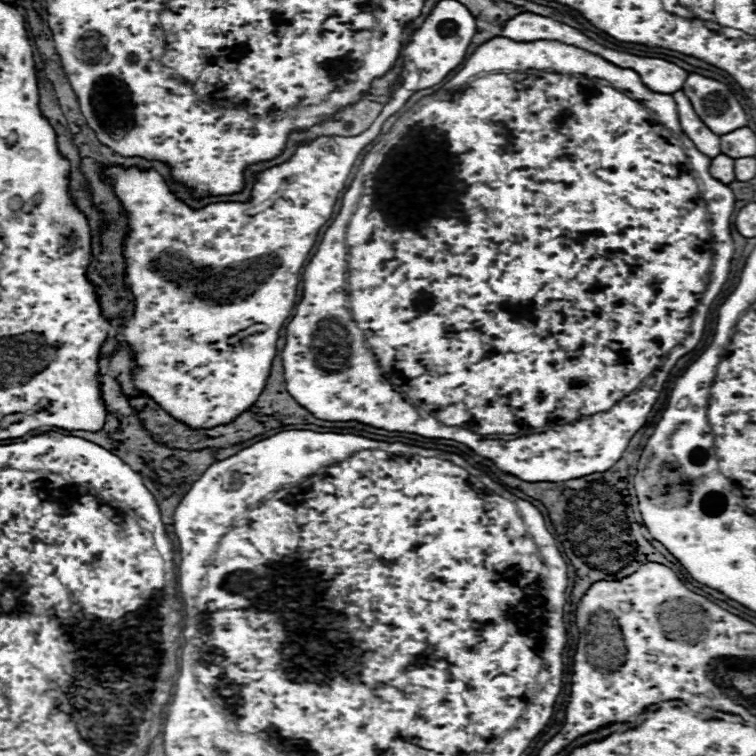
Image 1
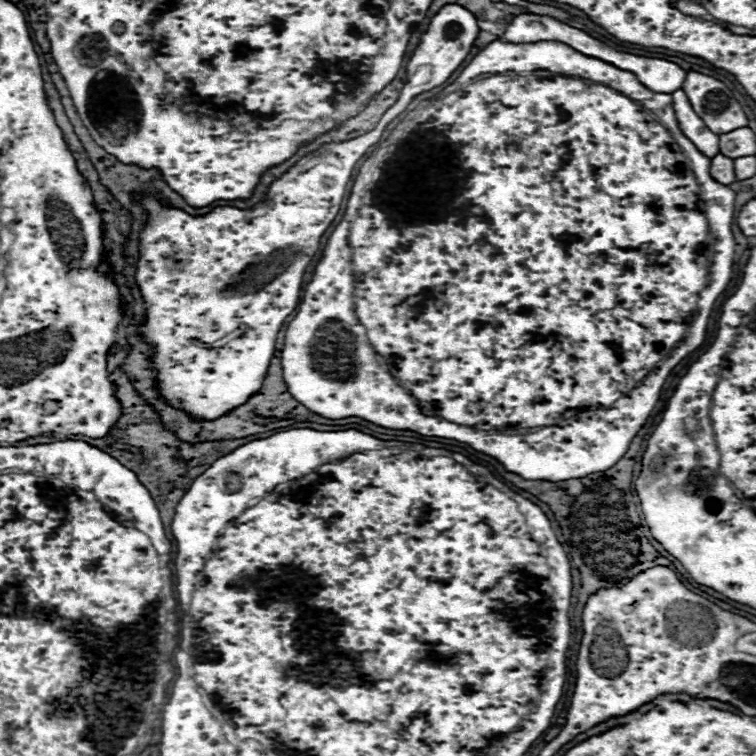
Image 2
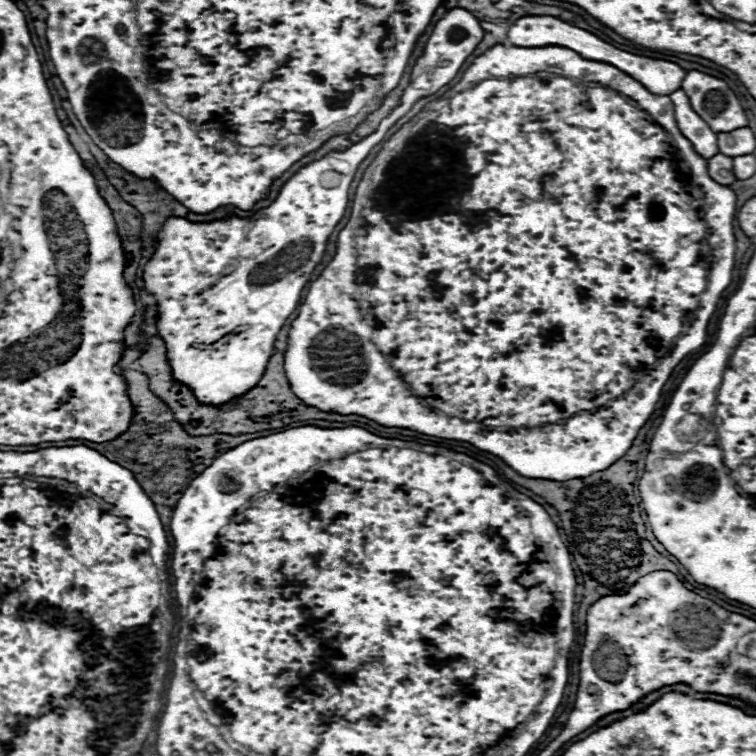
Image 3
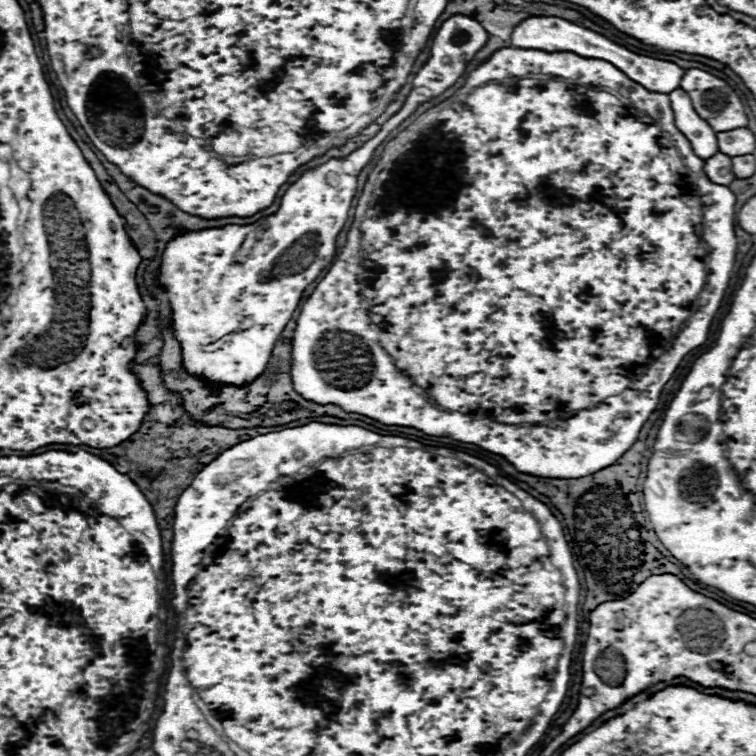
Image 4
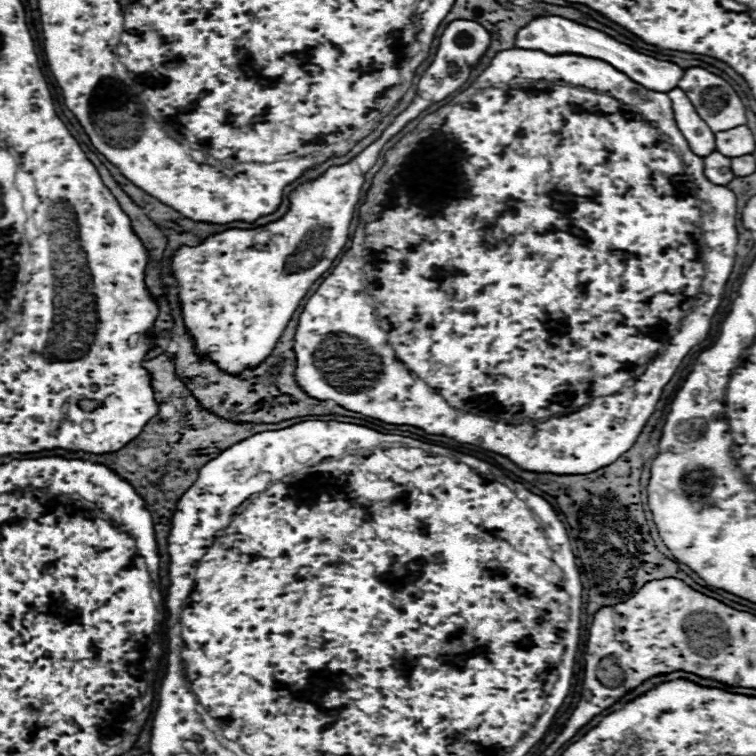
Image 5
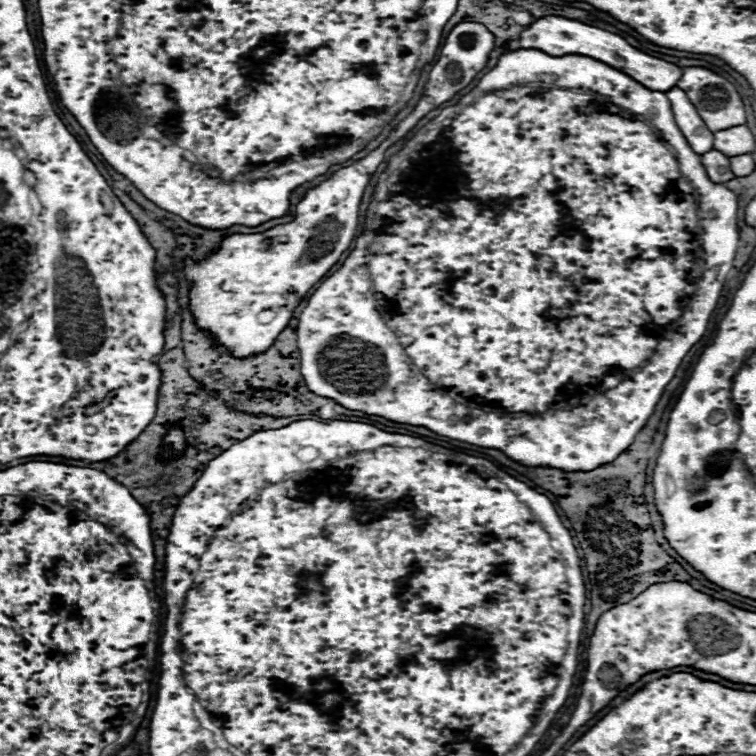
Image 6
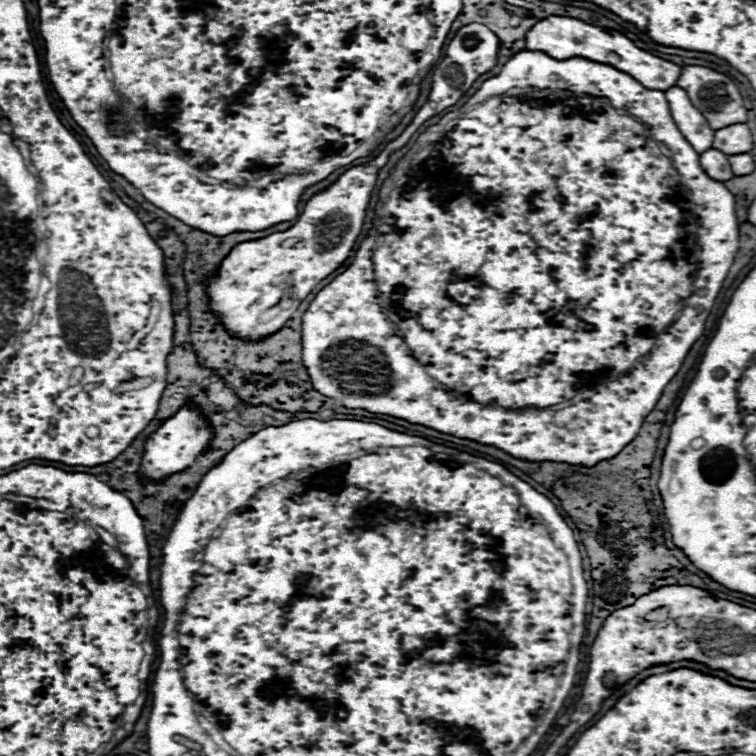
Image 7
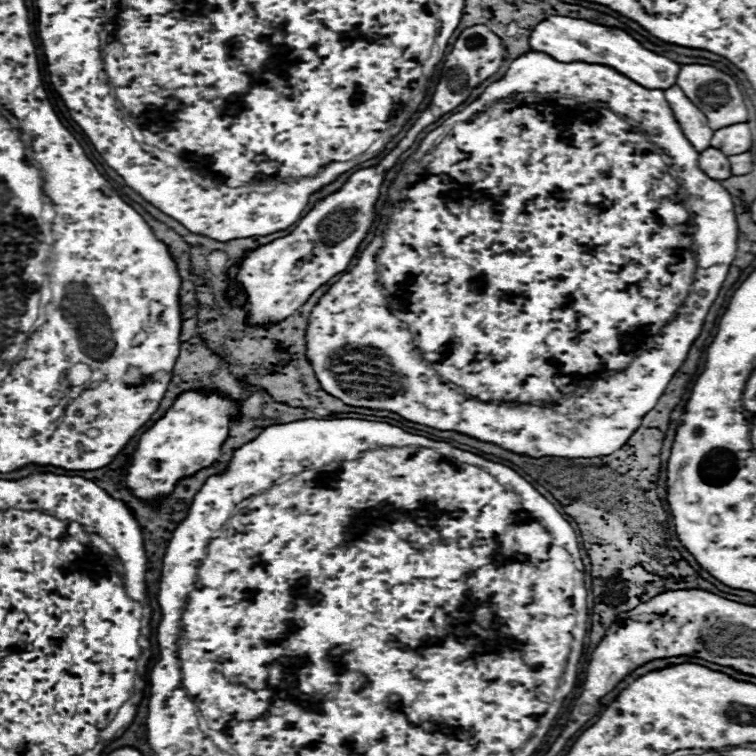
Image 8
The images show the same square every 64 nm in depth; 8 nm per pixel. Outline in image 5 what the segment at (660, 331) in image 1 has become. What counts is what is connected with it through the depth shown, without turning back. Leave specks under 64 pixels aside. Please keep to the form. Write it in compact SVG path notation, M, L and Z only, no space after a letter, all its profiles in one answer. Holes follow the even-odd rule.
M512 48L512 50L502 50L502 52L498 52L498 54L496 54L496 56L494 56L494 60L492 60L492 62L490 62L490 66L488 66L488 68L486 68L486 70L484 70L484 72L482 72L482 74L480 74L480 76L478 76L478 78L476 78L476 82L474 82L474 84L472 84L472 86L470 86L470 88L468 88L468 90L465 90L465 91L463 91L463 92L462 92L462 93L461 93L461 94L459 94L459 95L458 95L458 96L456 96L456 97L455 97L455 98L454 98L454 99L453 99L453 102L454 102L454 104L448 104L448 106L444 106L444 108L440 108L440 110L438 110L438 112L434 112L434 114L428 114L428 116L426 116L426 118L424 118L424 120L422 120L422 122L420 122L420 124L418 124L418 128L416 128L416 130L414 130L414 132L410 132L410 134L408 134L408 136L404 136L404 138L402 138L402 140L400 140L400 142L398 142L398 144L396 144L396 146L394 146L394 148L392 148L392 150L388 150L388 152L386 152L386 162L384 162L384 166L382 166L382 168L380 168L380 172L376 172L376 176L374 176L374 182L372 182L372 188L370 188L370 190L368 190L368 192L366 192L366 198L364 198L364 204L362 204L362 206L360 206L360 224L358 224L358 228L356 228L356 232L354 232L354 236L352 236L352 246L350 246L350 248L348 248L348 252L346 252L346 254L344 254L344 256L342 256L342 258L340 258L340 262L338 262L338 266L336 266L336 268L334 268L334 270L332 270L332 272L330 272L330 274L328 274L328 276L326 276L326 278L324 278L324 282L322 282L322 284L320 284L320 286L318 286L318 290L316 290L316 292L314 292L314 294L312 294L312 296L310 296L310 298L308 298L308 302L306 302L306 304L304 304L304 308L302 308L302 314L300 314L300 320L298 320L298 328L296 328L296 344L294 344L294 350L296 350L296 362L298 362L298 366L296 366L296 380L298 380L298 384L300 384L300 386L302 386L302 388L304 388L304 390L306 390L306 392L308 392L308 394L310 394L310 396L312 396L312 398L318 398L318 400L334 400L334 402L336 402L336 404L338 404L338 406L342 406L342 408L346 408L346 410L352 410L352 412L360 412L360 414L364 414L364 416L370 416L370 418L378 418L378 420L382 420L382 422L388 422L388 424L408 424L408 426L416 426L416 428L422 428L422 430L426 430L426 432L428 432L428 434L442 434L442 436L448 436L448 438L454 438L454 440L456 440L456 442L462 442L462 444L476 444L476 446L482 446L482 448L486 448L486 450L492 450L492 452L496 452L496 454L502 454L502 456L506 456L506 458L510 458L510 460L512 460L512 462L514 462L514 464L516 464L516 466L520 466L520 468L524 468L524 470L532 470L532 472L552 472L552 474L588 474L588 472L594 472L594 470L598 470L598 468L604 468L604 466L608 466L608 464L612 464L612 462L616 462L616 460L618 460L618 458L620 458L620 456L622 456L622 454L624 454L624 452L626 452L626 450L630 450L630 448L632 448L632 446L634 446L634 442L636 442L636 438L638 438L638 434L640 434L640 432L642 432L642 428L644 428L644 424L646 424L646 422L648 422L648 418L650 418L650 416L652 416L652 412L654 412L654 410L656 410L656 404L658 404L658 400L660 400L660 394L662 394L662 390L664 390L664 386L666 386L666 384L668 384L668 382L670 382L670 378L672 378L672 376L674 376L674 372L676 372L676 368L678 368L678 366L680 366L680 362L682 362L682 360L684 360L684 356L686 356L686 354L688 354L688 352L690 352L690 348L692 348L692 346L696 346L696 344L700 344L700 342L702 342L702 340L704 340L704 338L706 338L706 334L708 334L708 330L710 330L710 320L712 320L712 316L714 316L714 312L716 312L716 308L718 308L718 306L720 306L720 298L722 298L722 292L724 292L724 286L726 286L726 280L728 280L728 276L730 276L730 272L732 272L732 264L734 264L734 256L736 256L736 244L738 244L738 232L736 232L736 194L732 194L732 190L728 190L728 188L726 188L726 186L718 186L718 184L712 184L712 182L710 182L710 180L708 180L708 178L706 178L706 176L704 176L704 170L702 170L702 158L700 158L700 156L696 156L696 154L692 154L692 150L690 150L690 146L688 146L688 142L686 142L686 138L684 138L684 136L682 136L682 134L680 134L680 130L678 130L678 126L676 126L676 122L674 122L674 112L672 112L672 104L670 104L670 98L668 98L668 94L664 94L664 92L652 92L652 90L646 90L646 88L644 88L644 86L640 86L640 84L636 84L636 82L632 82L632 80L630 80L630 78L628 78L628 76L626 76L626 74L622 74L622 72L620 72L620 70L616 70L616 68L614 68L614 66L610 66L610 64L606 64L606 62L602 62L602 60L596 60L596 58L586 58L586 56L576 56L576 54L556 54L556 56L550 56L550 54L546 54L546 52L540 52L540 50L520 50L520 48ZM512 78L530 78L530 80L536 80L536 78L544 78L544 80L554 80L554 82L568 82L568 86L554 86L554 88L552 88L552 90L550 90L550 92L546 92L546 94L542 94L542 96L540 96L540 94L541 94L541 93L543 93L543 92L540 92L540 93L537 93L537 94L533 94L533 93L531 93L531 92L530 92L530 91L527 91L527 90L524 90L524 89L522 89L522 87L521 87L521 86L515 86L515 87L510 87L510 88L508 88L508 89L507 89L507 90L506 90L506 88L504 88L504 84L502 84L502 86L500 86L500 82L506 82L506 80L512 80ZM484 86L492 86L492 88L484 88ZM496 86L500 86L500 88L496 88ZM574 86L584 86L584 88L590 88L590 90L584 90L584 88L574 88ZM476 90L478 90L478 92L476 92ZM596 90L600 90L600 92L604 92L604 94L596 94ZM471 94L472 94L472 95L471 95ZM470 97L472 97L472 98L470 98ZM620 102L628 102L628 106L636 106L636 112L630 112L630 110L628 110L628 108L626 108L626 106L622 106L622 104L620 104ZM612 104L614 104L614 106L612 106ZM556 206L558 206L558 208L556 208ZM706 272L708 272L708 296L696 296L696 294L698 294L698 292L700 292L700 284L702 284L702 278L704 278L704 274L706 274ZM688 298L694 298L694 300L688 300ZM342 334L350 334L350 336L354 336L354 338L358 338L358 340L356 340L356 342L354 342L354 340L346 340L346 338L344 338L344 336L342 336ZM360 344L364 344L364 348L370 348L370 352L360 352ZM374 358L376 358L376 360L374 360ZM636 366L638 366L638 368L636 368ZM360 390L372 390L372 392L360 392ZM434 394L440 394L440 396L442 396L442 398L444 398L444 400L446 400L446 402L448 402L448 404L434 404ZM472 400L474 400L474 402L472 402ZM482 400L492 400L492 402L482 402ZM594 400L598 400L598 402L596 402L596 406L594 406L594 410L590 410L590 406L588 406L588 404L590 404L590 402L594 402ZM586 406L588 406L588 410L582 410L582 408L586 408ZM554 414L560 414L560 416L558 416L558 418L552 418L552 416L554 416ZM500 418L504 418L504 420L524 420L524 418L528 418L528 420L538 420L538 418L546 418L546 420L544 420L544 422L540 422L540 424L526 424L526 422L524 422L524 424L522 424L522 422L520 422L520 424L512 424L512 422L500 422ZM572 438L574 438L574 440L572 440Z

